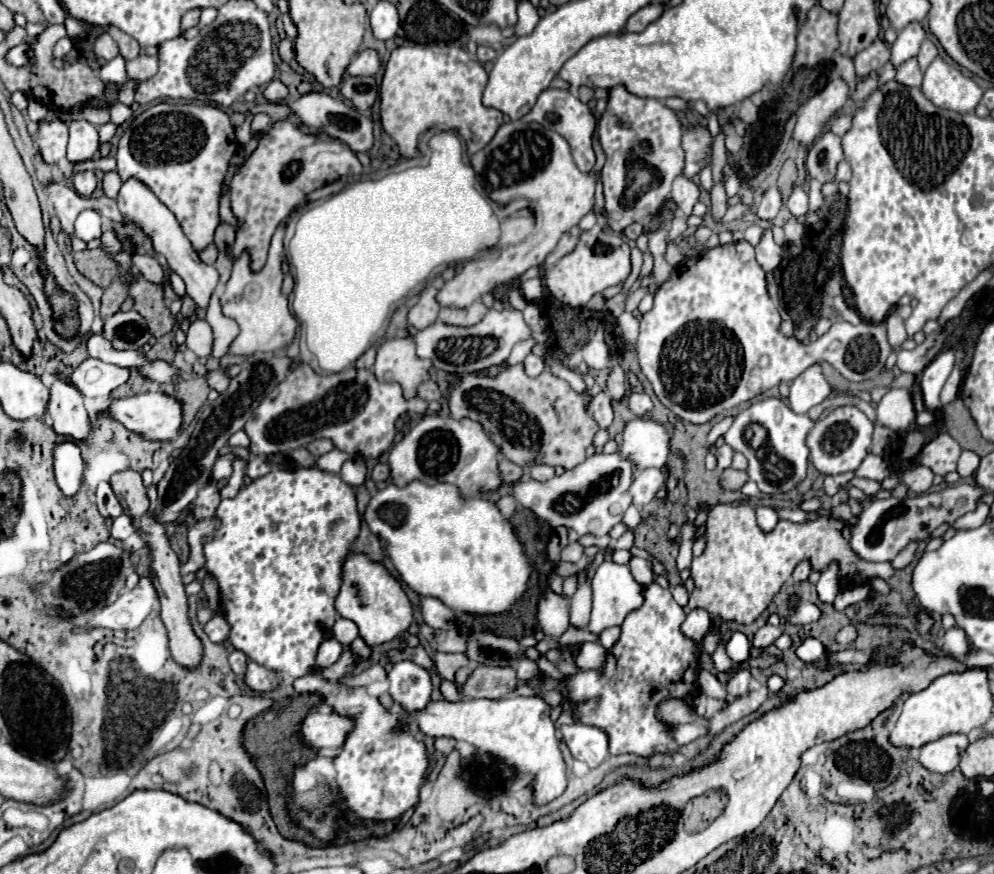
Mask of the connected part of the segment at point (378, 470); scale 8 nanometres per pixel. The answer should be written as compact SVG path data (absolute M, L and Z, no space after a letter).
M376 463L372 469L372 481L374 483L388 481L388 477L390 477L390 465L388 463Z

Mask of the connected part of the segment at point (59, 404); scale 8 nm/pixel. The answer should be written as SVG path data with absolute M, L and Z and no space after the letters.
M56 375L50 387L48 411L56 435L62 435L74 443L86 443L90 435L90 421L84 409L80 391L66 381L64 375Z

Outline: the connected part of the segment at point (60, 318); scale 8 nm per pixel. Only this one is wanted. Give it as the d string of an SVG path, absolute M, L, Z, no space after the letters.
M42 263L38 267L38 273L44 279L44 293L48 297L48 303L52 305L52 319L54 319L54 331L62 335L64 339L70 339L78 333L80 321L78 321L78 301L74 295L58 289L56 279L50 275L46 265Z

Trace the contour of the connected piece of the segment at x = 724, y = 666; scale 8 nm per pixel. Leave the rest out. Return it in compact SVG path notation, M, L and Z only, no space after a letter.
M720 643L720 645L718 645L718 649L714 651L714 665L716 665L716 669L718 669L718 671L730 671L730 669L734 667L732 659L730 659L730 657L728 657L728 653L726 653L724 643Z

